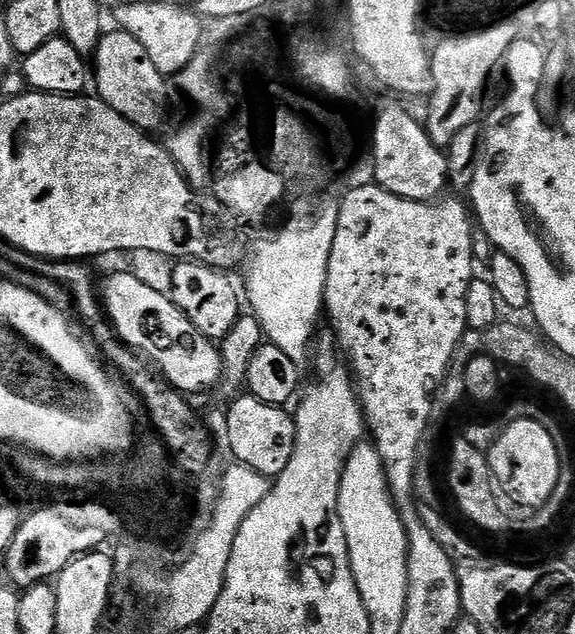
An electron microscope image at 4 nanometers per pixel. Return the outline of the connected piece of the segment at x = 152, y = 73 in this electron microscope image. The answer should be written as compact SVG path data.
M114 28L111 34L110 31L103 33L92 55L92 78L96 86L98 82L97 97L120 112L120 116L127 118L139 130L154 132L165 120L167 75L157 70L144 46L128 31Z

